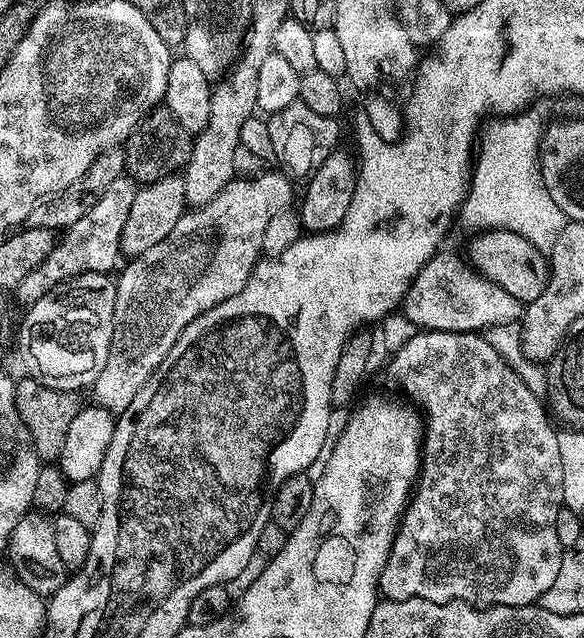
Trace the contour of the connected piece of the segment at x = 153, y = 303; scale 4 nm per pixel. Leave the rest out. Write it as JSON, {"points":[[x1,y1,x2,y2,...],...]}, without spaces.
{"points":[[279,169,265,171,261,175,232,179,221,193,217,193,217,197,213,197,213,201,209,201,204,207,184,211,181,221,173,225,165,241,157,241,157,245,149,249,149,253,134,256,128,262,131,264,118,272,109,357,105,357,105,365,93,380,94,402,98,406,104,407,116,417,125,409,129,409,141,385,149,381,149,377,155,372,157,365,161,365,169,349,173,349,185,325,189,325,189,321,193,321,213,305,241,293,241,289,249,281,252,269,261,258,265,225,269,225,276,213,286,211,292,206,290,182,292,183,292,180]]}

